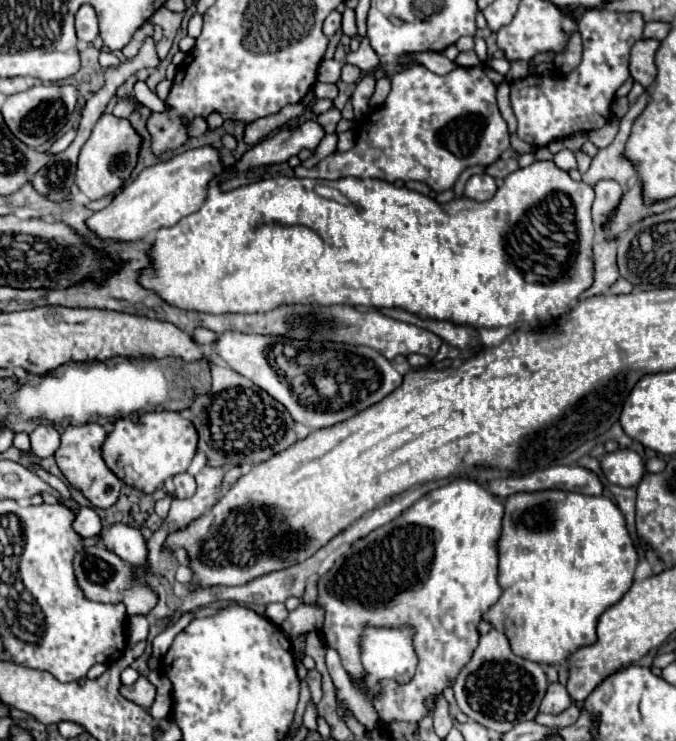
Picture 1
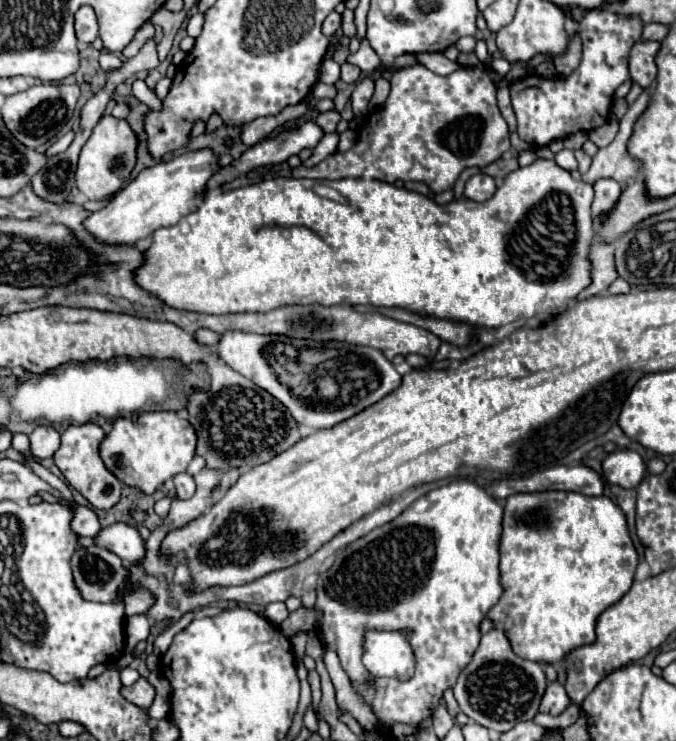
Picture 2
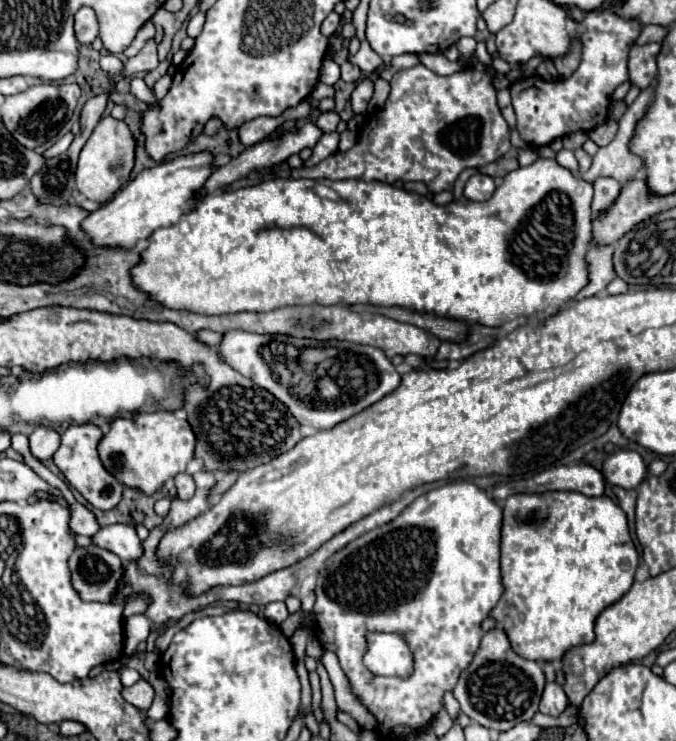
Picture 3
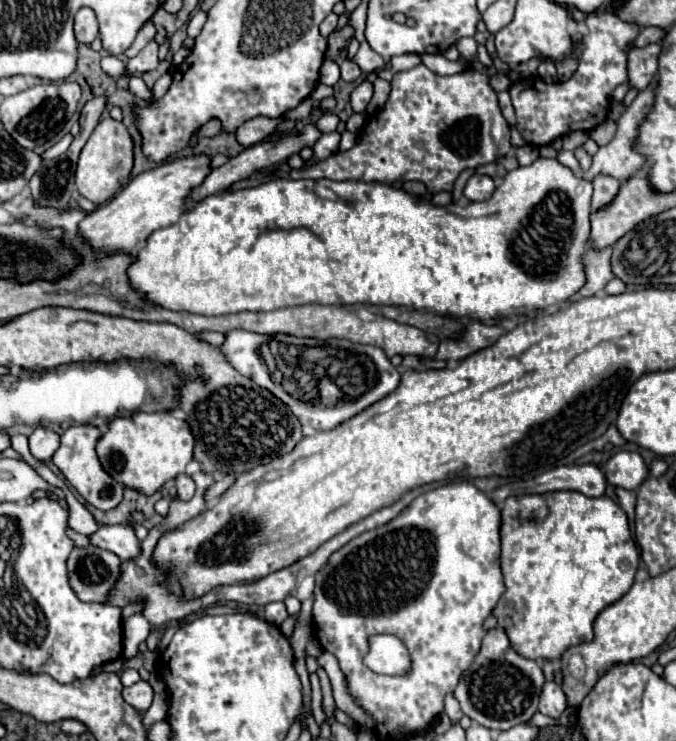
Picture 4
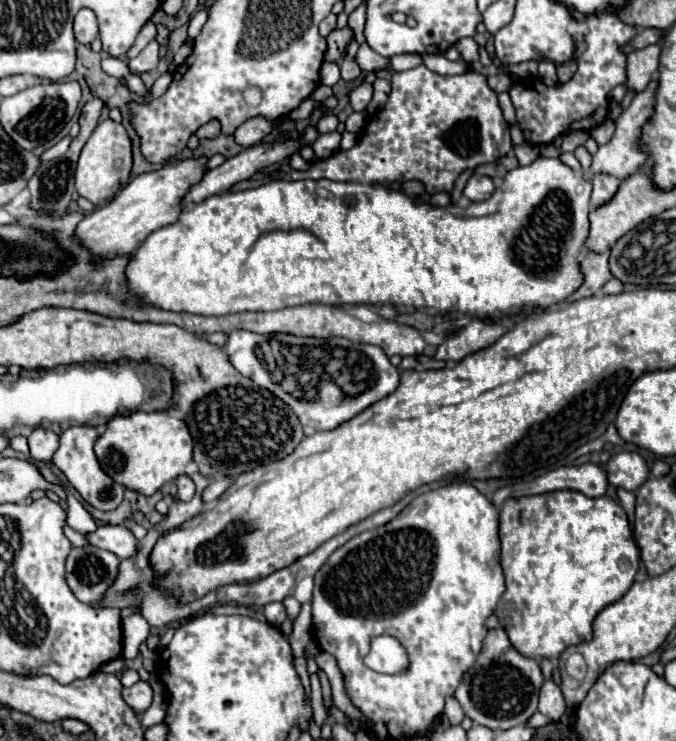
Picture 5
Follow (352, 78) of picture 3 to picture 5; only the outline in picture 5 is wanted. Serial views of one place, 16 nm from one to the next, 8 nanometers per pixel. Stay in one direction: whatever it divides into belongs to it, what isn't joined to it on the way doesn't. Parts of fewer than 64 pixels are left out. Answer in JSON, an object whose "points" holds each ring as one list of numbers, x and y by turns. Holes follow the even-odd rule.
{"points":[[350,44,350,46,348,46,348,54,346,54,346,58,342,60,342,64,340,64,342,80,346,80,346,82,354,82,354,80,358,80,358,78,362,76,360,66,354,62,356,48,358,48,358,44]]}

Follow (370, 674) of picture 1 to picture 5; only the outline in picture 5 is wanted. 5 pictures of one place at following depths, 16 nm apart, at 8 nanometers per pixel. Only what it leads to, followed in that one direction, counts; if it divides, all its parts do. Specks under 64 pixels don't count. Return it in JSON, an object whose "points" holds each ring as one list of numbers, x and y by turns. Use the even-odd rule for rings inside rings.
{"points":[[382,634,370,640,370,652,364,664,380,674,402,674,408,668,408,652,398,638]]}

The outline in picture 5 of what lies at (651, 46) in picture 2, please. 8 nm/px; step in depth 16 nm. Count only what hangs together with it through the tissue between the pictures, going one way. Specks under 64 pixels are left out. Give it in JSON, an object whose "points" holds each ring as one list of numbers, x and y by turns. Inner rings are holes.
{"points":[[652,44,642,50,632,50,628,54,628,88,642,92,648,82,652,80,652,74,658,70,658,56,660,56,660,46]]}

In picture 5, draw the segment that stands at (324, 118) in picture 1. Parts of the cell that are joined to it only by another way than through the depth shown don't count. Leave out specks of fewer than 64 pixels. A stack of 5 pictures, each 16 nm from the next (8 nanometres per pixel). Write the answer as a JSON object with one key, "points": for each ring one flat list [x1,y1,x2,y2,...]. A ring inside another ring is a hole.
{"points":[[326,114,326,116,322,116,322,118,318,120,318,124,316,124,316,128,318,128,318,132,320,132,320,134,334,132,336,130,336,126,338,126,338,118,336,118,334,114]]}

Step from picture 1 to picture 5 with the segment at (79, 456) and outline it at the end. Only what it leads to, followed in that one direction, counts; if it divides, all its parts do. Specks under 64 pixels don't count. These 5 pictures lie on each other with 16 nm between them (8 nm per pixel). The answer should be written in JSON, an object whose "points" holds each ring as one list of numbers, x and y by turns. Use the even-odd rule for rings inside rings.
{"points":[[70,426,62,436,60,436,60,448,56,450,52,462,62,470,66,480,78,490,78,494,94,508,98,510,114,510,118,508,124,486,116,484,100,466,96,454,94,454,94,442,98,440,98,432,94,426]]}

